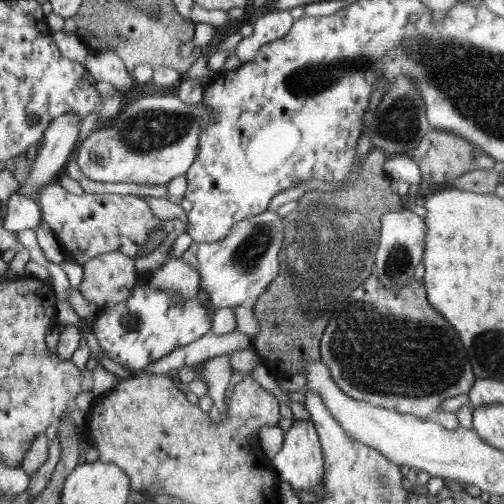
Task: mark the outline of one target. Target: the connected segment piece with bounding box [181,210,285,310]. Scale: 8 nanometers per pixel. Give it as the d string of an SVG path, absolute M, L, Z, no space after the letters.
M275 212L255 214L235 224L231 234L219 242L199 244L193 242L183 252L183 262L191 264L199 272L199 290L209 298L209 304L215 308L235 308L235 306L253 306L253 302L265 292L265 288L277 276L277 252L281 248L285 234L281 218Z

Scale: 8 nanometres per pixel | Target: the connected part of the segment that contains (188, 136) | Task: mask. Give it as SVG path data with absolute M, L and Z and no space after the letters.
M139 96L135 102L127 104L107 126L95 128L85 142L79 146L77 166L81 174L91 182L101 184L137 184L137 186L167 186L171 178L185 176L191 164L199 158L199 134L207 124L217 122L217 112L213 112L205 102L187 106L175 96Z

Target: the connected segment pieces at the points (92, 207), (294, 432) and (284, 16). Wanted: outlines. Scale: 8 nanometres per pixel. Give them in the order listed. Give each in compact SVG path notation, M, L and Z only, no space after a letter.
M47 184L41 186L35 192L35 202L39 204L41 220L49 226L51 236L59 240L59 246L63 250L65 260L71 258L79 266L87 260L109 254L109 252L121 252L129 258L133 258L137 274L153 274L155 270L163 268L165 264L165 252L169 250L171 242L175 238L167 236L161 240L161 244L151 250L149 254L143 254L143 244L147 238L151 238L151 230L159 230L161 222L151 214L151 208L143 198L133 198L131 194L69 194L59 184Z
M295 420L283 436L283 448L271 460L275 472L279 474L279 480L287 482L293 490L311 492L311 490L315 490L315 486L319 486L323 482L323 476L325 476L325 460L323 460L323 452L321 452L321 442L317 442L319 434L315 434L313 426L315 424L311 420L309 422Z
M269 12L269 14L263 14L261 18L257 18L257 22L251 24L253 26L253 32L251 36L243 36L243 40L237 44L235 48L235 56L239 58L241 64L245 62L251 62L257 54L257 50L261 46L265 46L267 42L273 42L273 40L279 40L283 38L291 26L293 26L293 20L289 16L289 12Z

